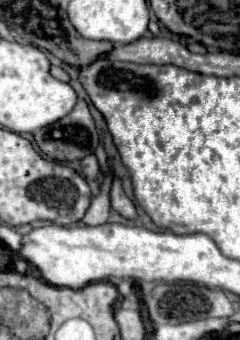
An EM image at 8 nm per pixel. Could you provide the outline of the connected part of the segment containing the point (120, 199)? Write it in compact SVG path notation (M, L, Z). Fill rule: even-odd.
M115 178L113 180L113 186L111 186L111 208L117 210L121 216L125 218L135 218L137 212L135 212L135 206L133 202L127 198L127 194L123 192L123 186L121 186L121 180Z

